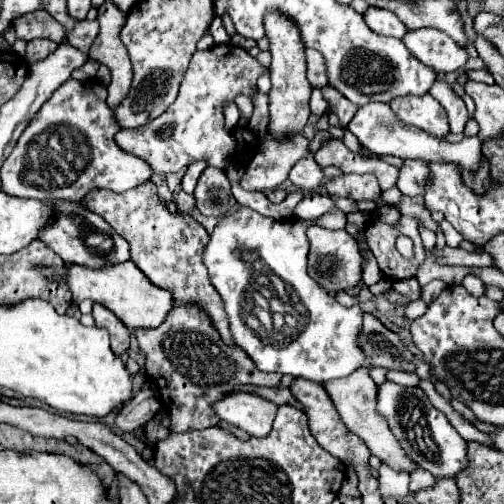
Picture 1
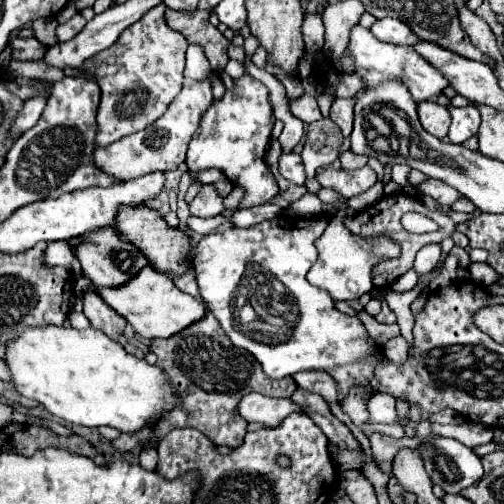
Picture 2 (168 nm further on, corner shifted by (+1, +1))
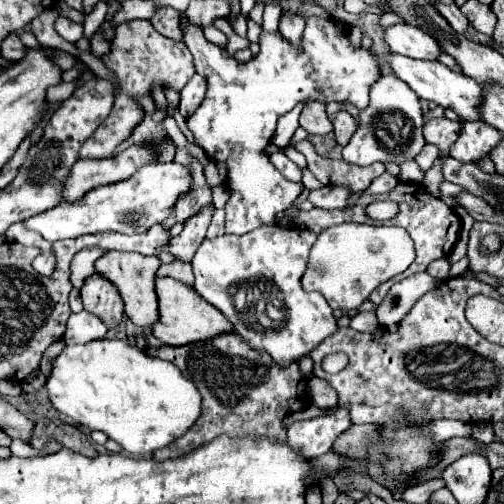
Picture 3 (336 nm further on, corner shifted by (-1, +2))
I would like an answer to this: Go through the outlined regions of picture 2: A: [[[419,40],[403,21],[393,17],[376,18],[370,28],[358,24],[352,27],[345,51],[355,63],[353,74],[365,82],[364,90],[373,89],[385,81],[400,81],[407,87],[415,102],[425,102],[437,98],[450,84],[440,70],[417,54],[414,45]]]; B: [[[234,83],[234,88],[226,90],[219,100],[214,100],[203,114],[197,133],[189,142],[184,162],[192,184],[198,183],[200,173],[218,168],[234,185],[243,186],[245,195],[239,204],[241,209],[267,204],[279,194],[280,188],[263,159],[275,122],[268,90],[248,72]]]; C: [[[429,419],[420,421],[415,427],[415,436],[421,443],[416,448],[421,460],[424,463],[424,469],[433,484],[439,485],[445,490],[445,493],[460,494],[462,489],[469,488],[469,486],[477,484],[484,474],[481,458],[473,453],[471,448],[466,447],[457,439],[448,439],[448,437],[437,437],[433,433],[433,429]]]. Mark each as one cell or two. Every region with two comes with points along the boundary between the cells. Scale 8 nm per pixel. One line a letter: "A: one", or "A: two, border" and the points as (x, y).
A: two, border (370, 28), (369, 30), (378, 39), (389, 43), (413, 46)
B: one
C: one

